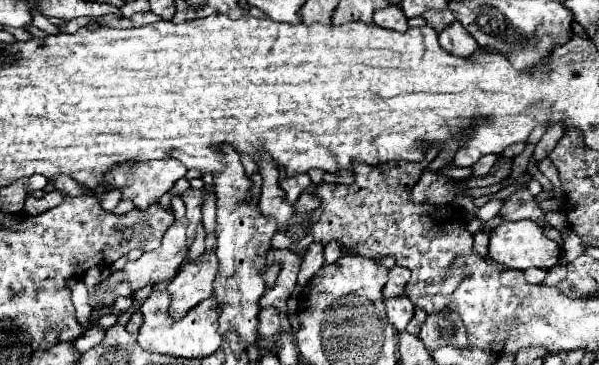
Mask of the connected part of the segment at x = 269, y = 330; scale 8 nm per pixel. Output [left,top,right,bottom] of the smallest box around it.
[257,308,279,338]

